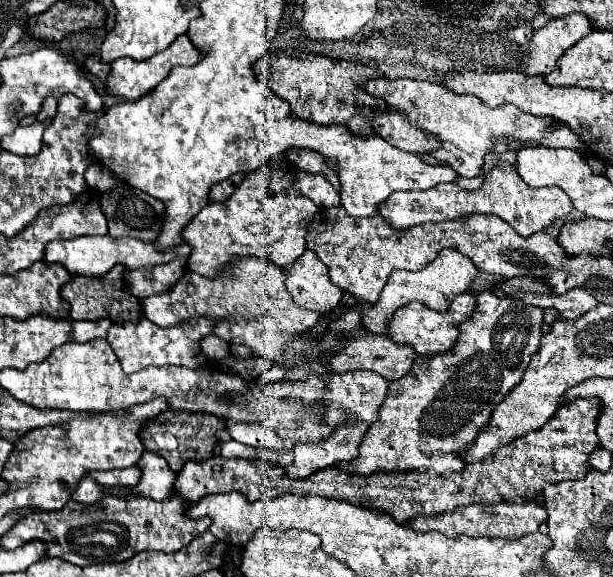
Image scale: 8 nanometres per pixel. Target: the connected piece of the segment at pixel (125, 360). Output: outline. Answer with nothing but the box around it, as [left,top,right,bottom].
[106,319,214,374]

